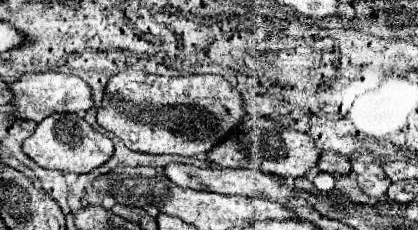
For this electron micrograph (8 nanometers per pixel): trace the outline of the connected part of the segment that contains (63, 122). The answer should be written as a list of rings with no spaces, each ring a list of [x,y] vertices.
[[[52,114],[44,118],[22,148],[42,168],[56,168],[74,174],[88,174],[108,162],[114,154],[112,140],[94,130],[84,118],[76,114]]]

